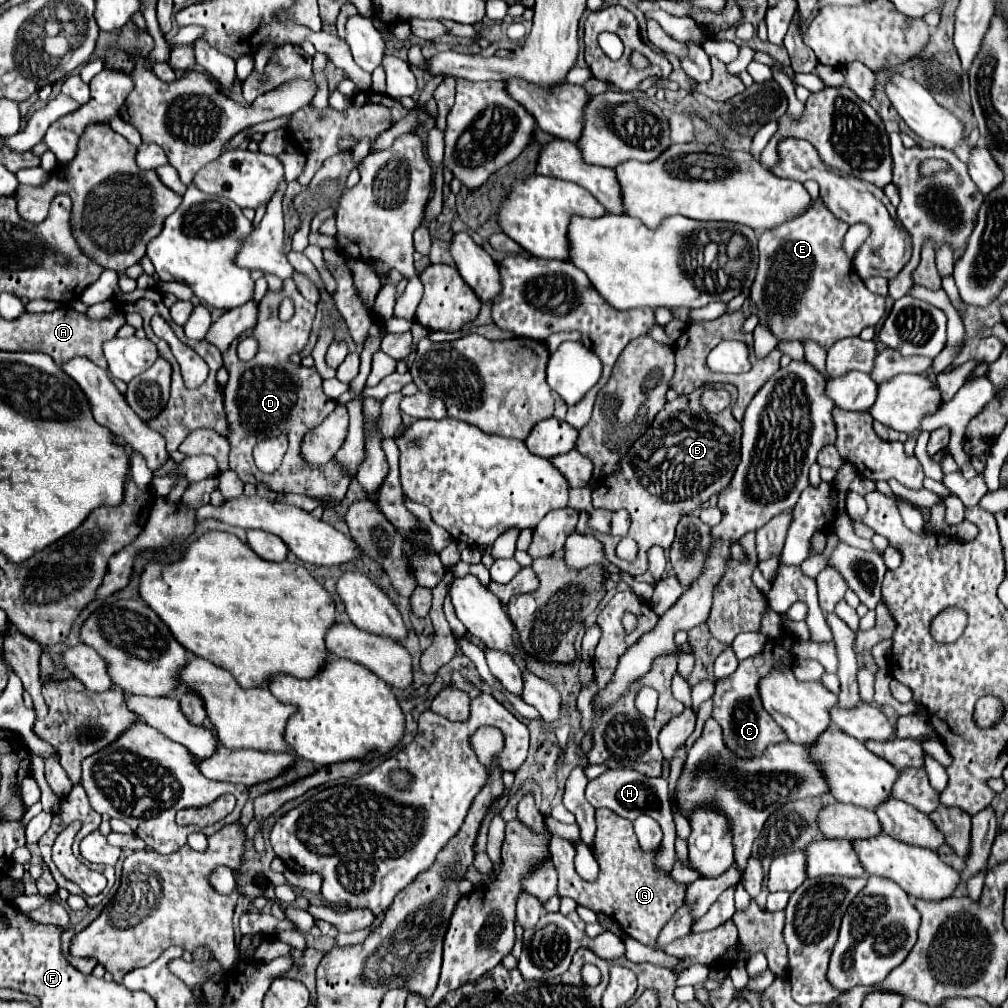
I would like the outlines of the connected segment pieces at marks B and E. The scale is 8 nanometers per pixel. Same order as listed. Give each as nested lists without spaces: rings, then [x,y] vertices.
[[[702,389],[668,401],[646,433],[628,451],[626,459],[622,459],[622,471],[602,479],[592,493],[594,509],[626,509],[632,519],[628,535],[638,543],[638,555],[632,563],[616,555],[620,537],[601,533],[599,539],[606,547],[608,561],[632,577],[646,573],[646,553],[650,547],[660,545],[668,549],[672,545],[682,515],[694,511],[704,499],[720,493],[730,483],[740,461],[740,421],[732,417],[730,407],[722,413],[708,413],[700,405],[700,397]]]
[[[818,197],[812,207],[800,217],[776,227],[776,231],[764,231],[758,241],[760,261],[756,281],[750,289],[750,313],[766,325],[778,341],[814,341],[824,351],[828,351],[838,339],[860,335],[868,325],[876,325],[884,315],[884,297],[870,293],[864,281],[856,275],[852,259],[844,253],[842,243],[848,225],[838,217],[830,215],[830,209]]]

